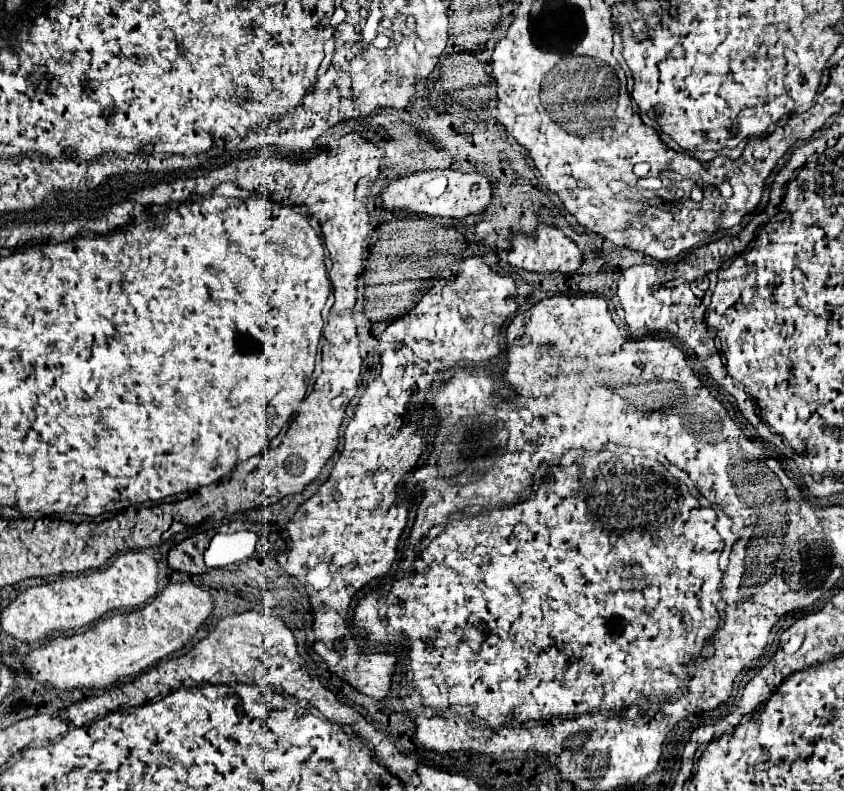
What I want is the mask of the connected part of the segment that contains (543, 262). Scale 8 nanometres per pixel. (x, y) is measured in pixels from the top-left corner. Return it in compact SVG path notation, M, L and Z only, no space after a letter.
M540 224L538 236L514 236L512 252L508 256L512 266L532 272L560 272L570 274L582 262L580 248L560 230Z

